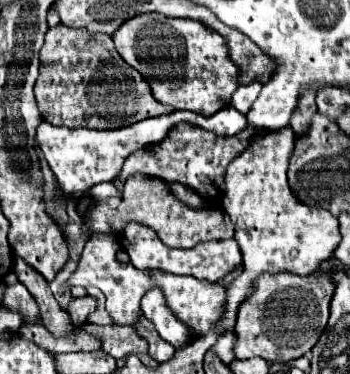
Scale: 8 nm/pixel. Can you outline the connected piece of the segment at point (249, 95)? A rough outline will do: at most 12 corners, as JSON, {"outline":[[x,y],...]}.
{"outline":[[260,82],[240,86],[232,106],[246,116],[256,100]]}

